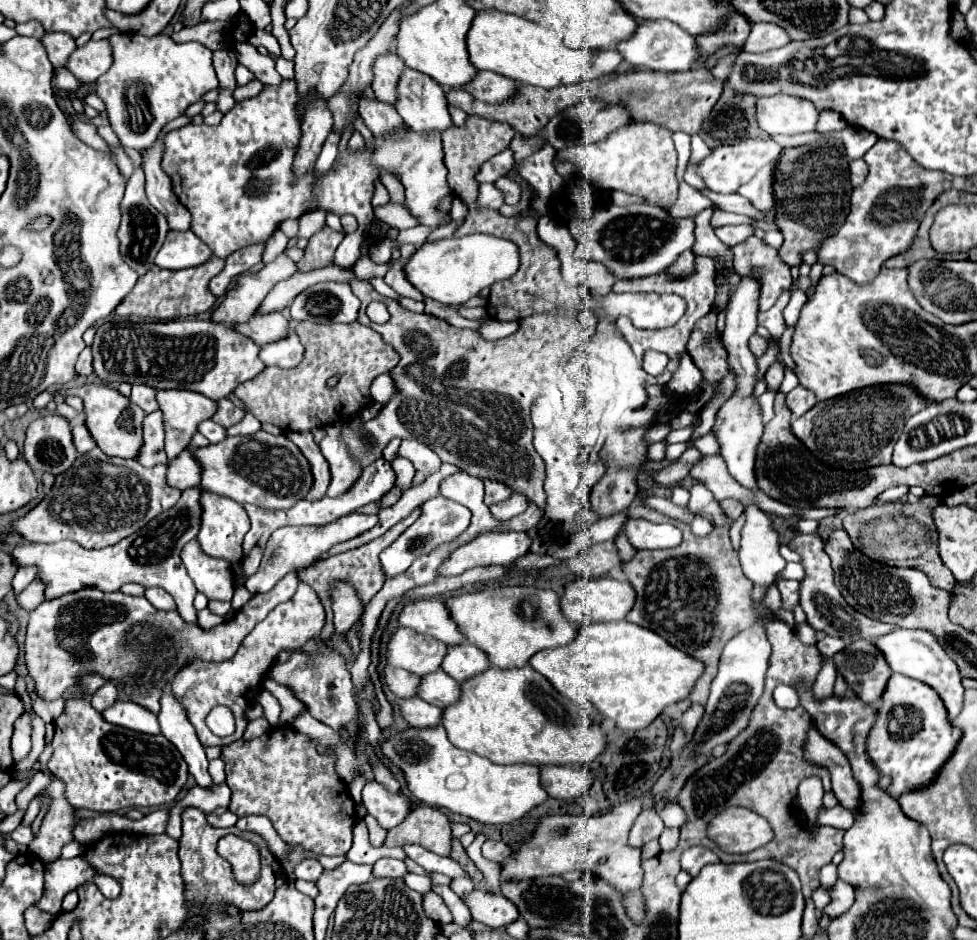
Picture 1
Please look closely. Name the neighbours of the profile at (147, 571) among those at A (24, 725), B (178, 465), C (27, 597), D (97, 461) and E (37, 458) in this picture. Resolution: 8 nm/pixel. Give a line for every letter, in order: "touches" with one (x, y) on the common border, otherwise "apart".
A: apart
B: touches (190, 487)
C: touches (45, 585)
D: touches (112, 544)
E: apart

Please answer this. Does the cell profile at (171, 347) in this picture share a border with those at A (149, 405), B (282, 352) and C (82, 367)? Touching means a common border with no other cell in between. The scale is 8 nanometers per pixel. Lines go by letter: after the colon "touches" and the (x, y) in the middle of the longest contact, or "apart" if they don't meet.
A: touches (145, 384)
B: touches (260, 358)
C: touches (91, 358)

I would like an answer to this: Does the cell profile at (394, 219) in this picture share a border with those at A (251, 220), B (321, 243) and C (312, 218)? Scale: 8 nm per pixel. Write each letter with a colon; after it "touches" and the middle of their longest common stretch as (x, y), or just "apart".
A: touches (414, 216)
B: apart
C: apart

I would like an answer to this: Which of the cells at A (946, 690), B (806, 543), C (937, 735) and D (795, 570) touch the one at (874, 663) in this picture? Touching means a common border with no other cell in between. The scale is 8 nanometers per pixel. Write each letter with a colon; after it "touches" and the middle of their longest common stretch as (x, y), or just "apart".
A: touches (883, 656)
B: touches (860, 638)
C: touches (885, 685)
D: apart

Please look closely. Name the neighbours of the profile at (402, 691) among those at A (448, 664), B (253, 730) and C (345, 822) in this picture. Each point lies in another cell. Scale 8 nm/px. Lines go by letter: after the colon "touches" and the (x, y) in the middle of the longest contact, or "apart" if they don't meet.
A: apart
B: apart
C: apart

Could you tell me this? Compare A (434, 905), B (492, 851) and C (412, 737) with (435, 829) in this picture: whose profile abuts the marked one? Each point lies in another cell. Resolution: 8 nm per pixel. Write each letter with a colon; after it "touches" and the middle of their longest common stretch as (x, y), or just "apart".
A: apart
B: apart
C: touches (428, 805)

